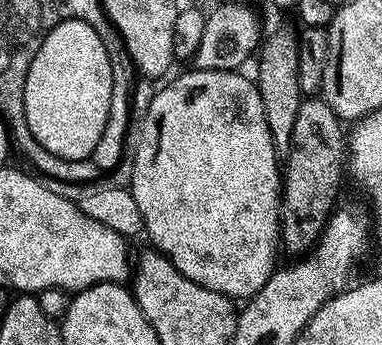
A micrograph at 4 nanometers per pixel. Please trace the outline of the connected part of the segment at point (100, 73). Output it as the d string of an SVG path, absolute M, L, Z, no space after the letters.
M62 20L40 42L24 82L24 114L31 138L69 160L93 157L112 102L112 62L100 34L83 20Z

